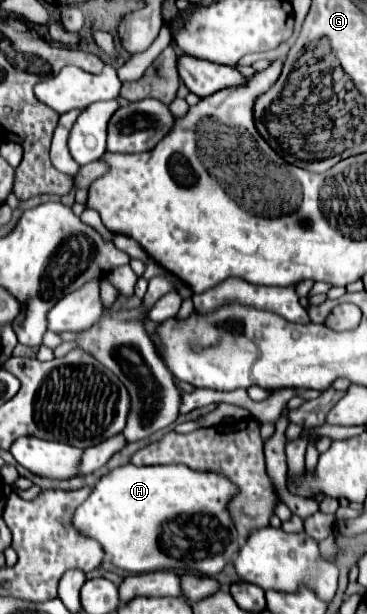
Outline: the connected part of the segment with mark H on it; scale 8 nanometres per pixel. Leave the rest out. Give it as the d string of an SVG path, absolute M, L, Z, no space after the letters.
M132 463L112 469L104 475L92 495L76 509L72 523L76 529L92 539L96 539L104 551L112 557L118 569L128 573L148 573L160 569L184 569L200 575L218 575L240 551L238 531L232 523L228 503L236 497L236 485L220 473L192 471L184 465L152 465L136 467Z

